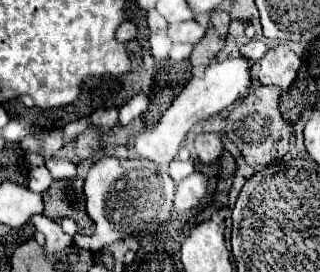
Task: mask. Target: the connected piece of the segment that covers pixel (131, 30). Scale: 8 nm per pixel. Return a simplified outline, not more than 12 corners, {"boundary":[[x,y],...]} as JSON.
{"boundary":[[123,22],[117,30],[117,38],[127,42],[137,36],[133,22]]}

